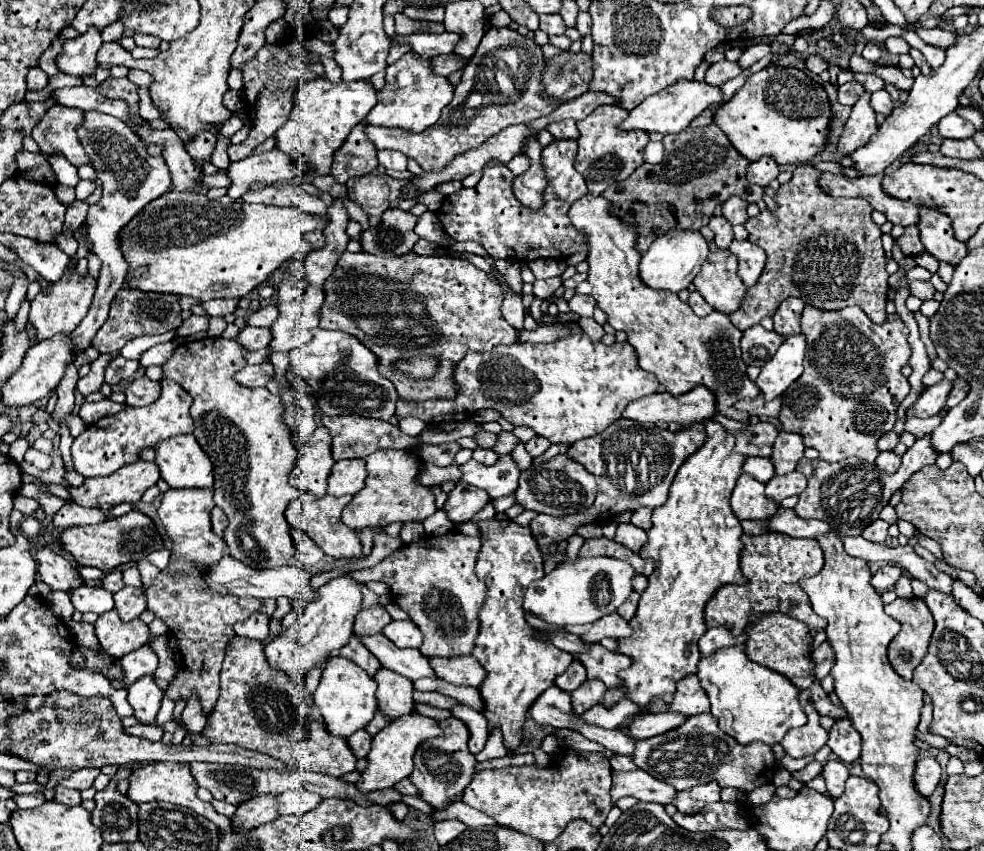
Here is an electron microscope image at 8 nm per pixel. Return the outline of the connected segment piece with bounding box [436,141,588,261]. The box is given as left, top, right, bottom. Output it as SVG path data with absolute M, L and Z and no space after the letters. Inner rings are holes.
M554 141L542 151L542 167L546 175L546 189L542 193L544 205L540 209L528 209L512 193L514 173L506 165L492 165L482 171L482 179L472 189L460 189L444 197L442 207L436 211L444 231L454 241L476 241L480 243L492 259L516 259L534 261L540 257L566 259L572 253L588 251L588 241L582 233L572 229L568 219L570 205L584 197L586 185L584 177L574 169L576 141Z

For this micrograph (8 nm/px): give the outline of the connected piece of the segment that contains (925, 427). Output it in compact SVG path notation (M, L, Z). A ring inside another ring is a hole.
M934 415L934 417L926 417L926 419L920 419L920 417L910 417L906 419L906 431L910 431L914 437L926 437L926 435L932 435L932 431L940 425L942 417L940 415Z

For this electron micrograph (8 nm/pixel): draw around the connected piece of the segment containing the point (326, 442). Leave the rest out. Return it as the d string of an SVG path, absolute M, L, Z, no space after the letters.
M324 425L316 427L312 437L298 445L298 461L290 473L290 483L300 489L300 493L312 493L316 499L326 495L328 475L334 465L330 453L330 433Z

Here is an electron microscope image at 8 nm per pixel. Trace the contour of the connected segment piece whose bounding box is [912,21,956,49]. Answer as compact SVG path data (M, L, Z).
M918 21L912 23L916 35L926 41L928 45L936 45L936 47L942 47L942 49L948 49L948 45L952 45L956 41L956 35L950 33L950 31L944 31L944 29L928 29L928 27L922 27Z

